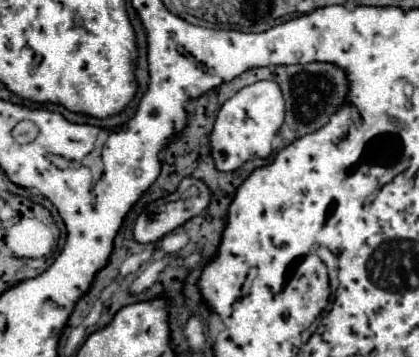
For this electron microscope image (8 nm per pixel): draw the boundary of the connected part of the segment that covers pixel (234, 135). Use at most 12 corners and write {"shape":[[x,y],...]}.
{"shape":[[276,81],[230,97],[210,135],[218,171],[272,153],[284,123]]}

